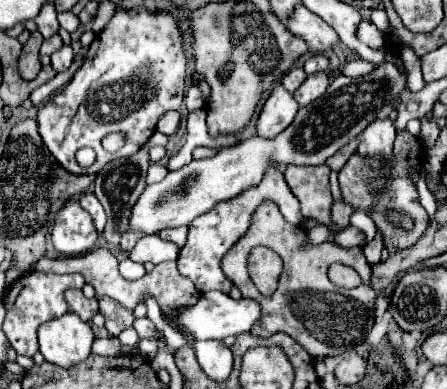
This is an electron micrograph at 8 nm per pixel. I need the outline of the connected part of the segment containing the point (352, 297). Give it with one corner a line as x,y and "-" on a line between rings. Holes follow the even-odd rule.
264,201
256,207
256,213
252,213
252,225
248,227
248,233
244,233
244,237
240,237
240,241
236,241
236,245
232,245
232,249
224,255
222,271
242,291
244,297
254,297
262,305
262,319
260,323
256,323
256,327
252,327
252,335
270,337
272,333
286,333
294,337
310,357
348,355
356,345
364,341
374,325
376,291
368,287
372,273
370,265
366,263
366,257
358,247
342,249
332,241
304,247
306,239
306,231
300,225
286,223
276,203
-
254,247
272,249
284,263
282,275
278,279
278,289
270,297
262,297
248,275
248,257
-
334,261
354,267
362,277
362,285
356,289
336,287
328,279
328,267

